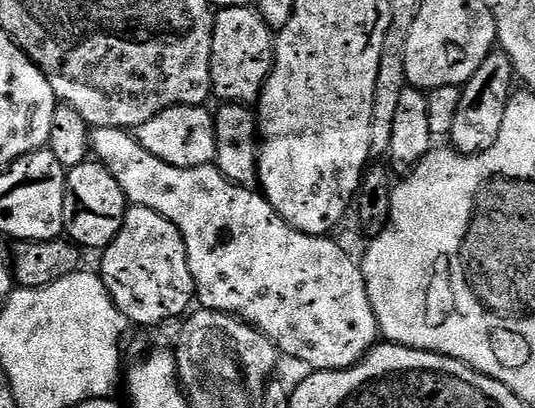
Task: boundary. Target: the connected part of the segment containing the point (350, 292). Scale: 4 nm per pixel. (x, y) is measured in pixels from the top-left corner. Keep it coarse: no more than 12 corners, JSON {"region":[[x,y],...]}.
{"region":[[126,128],[91,151],[169,218],[195,300],[316,372],[381,333],[367,277],[262,191],[169,166]]}

